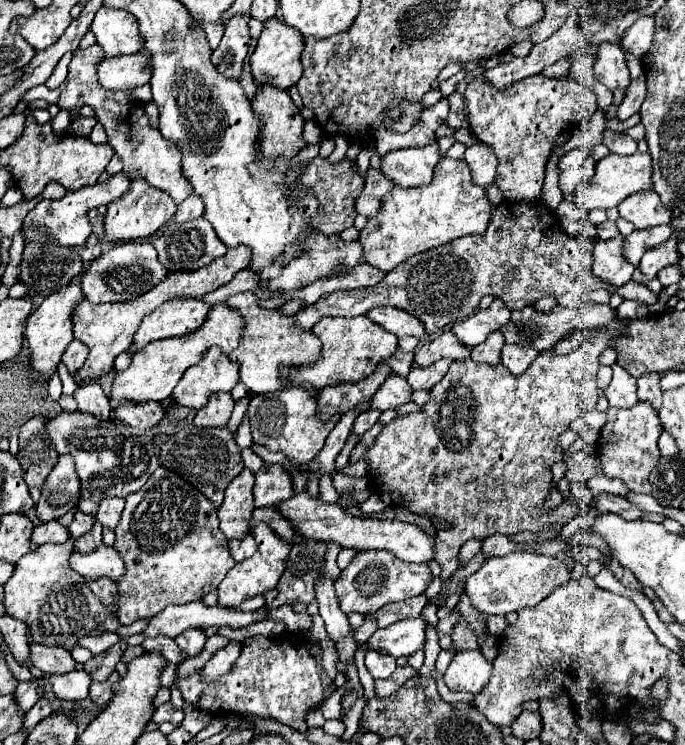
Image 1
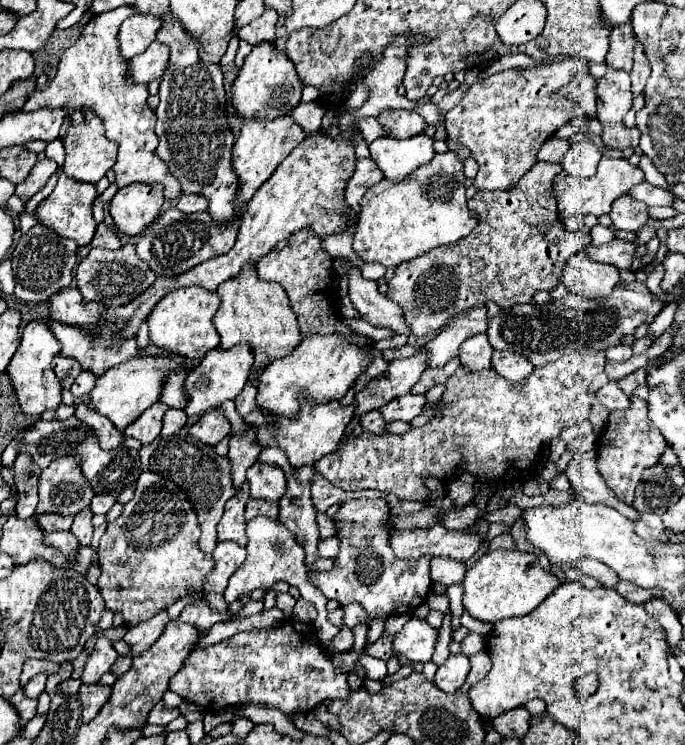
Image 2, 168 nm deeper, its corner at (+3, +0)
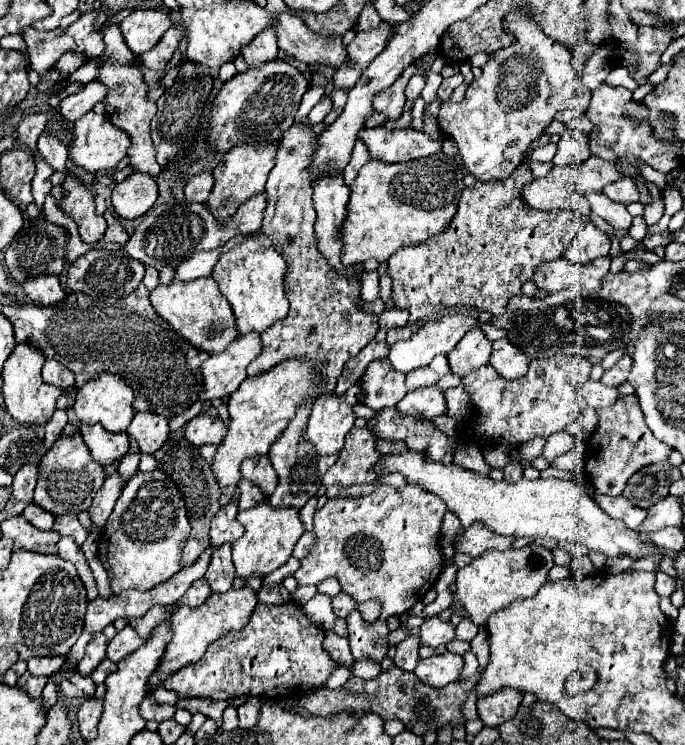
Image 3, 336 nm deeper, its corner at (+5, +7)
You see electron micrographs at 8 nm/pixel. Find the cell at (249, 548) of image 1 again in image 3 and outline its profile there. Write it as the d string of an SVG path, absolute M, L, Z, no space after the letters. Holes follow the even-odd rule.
M222 544L214 552L204 578L214 592L228 592L232 588L234 576L236 576L236 570L234 570L234 562L232 562L232 548L230 548L230 544Z

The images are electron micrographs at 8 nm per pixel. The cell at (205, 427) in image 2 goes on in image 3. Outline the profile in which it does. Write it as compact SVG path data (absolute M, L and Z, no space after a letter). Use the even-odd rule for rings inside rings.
M198 414L184 426L184 438L196 448L202 444L220 444L226 432L228 428L224 422L210 414Z

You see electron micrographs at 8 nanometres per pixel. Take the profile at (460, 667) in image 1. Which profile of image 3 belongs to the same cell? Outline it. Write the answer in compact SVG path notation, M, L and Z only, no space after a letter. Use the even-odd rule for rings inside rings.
M446 652L442 656L430 656L430 658L422 658L418 660L418 666L414 670L414 674L424 682L430 684L434 688L442 688L450 682L454 682L460 672L462 672L464 660L462 656L456 656L452 652Z

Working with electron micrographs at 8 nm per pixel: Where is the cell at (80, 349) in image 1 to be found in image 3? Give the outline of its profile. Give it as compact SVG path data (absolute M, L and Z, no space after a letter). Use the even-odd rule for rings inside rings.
M46 360L42 368L42 380L60 390L68 390L74 386L74 374L66 366L58 364L56 360Z

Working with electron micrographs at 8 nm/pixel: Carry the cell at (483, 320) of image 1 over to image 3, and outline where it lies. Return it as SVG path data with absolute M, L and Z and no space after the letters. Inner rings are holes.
M448 312L446 316L442 316L440 320L434 320L434 322L426 322L418 332L412 334L412 338L408 340L398 340L396 344L390 346L390 352L386 356L386 360L390 362L390 366L398 372L404 372L408 374L410 370L416 370L416 368L424 368L432 362L434 356L438 354L448 354L458 342L460 338L472 328L472 326L478 326L478 320L474 320L470 314L466 312Z

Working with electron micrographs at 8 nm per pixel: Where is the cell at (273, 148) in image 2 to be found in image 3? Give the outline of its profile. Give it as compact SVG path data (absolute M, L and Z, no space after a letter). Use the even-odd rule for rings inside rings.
M240 144L238 148L232 148L230 152L226 152L220 160L220 164L214 168L214 178L216 184L206 200L206 206L210 208L210 212L214 214L214 218L222 224L226 222L236 210L238 206L248 200L254 194L264 192L264 184L268 178L268 172L274 168L274 156L276 156L278 144L254 144L254 146L244 146Z

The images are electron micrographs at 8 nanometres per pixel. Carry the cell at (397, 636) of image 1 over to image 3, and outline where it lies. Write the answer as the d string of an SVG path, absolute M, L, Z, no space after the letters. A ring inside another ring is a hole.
M440 616L428 618L420 628L420 642L430 648L438 648L440 644L448 644L454 638L456 638L454 626L450 622L444 622Z

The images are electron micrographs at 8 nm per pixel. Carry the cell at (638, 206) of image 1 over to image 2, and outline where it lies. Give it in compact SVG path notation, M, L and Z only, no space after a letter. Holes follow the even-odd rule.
M624 195L624 199L616 199L616 203L612 203L610 219L612 219L612 225L616 229L638 231L650 219L648 205L632 199L630 195Z

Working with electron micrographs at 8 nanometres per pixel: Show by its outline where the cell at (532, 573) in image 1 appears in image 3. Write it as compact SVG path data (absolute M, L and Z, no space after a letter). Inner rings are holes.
M530 544L524 548L510 548L504 552L488 550L474 558L472 564L458 570L456 578L456 598L464 604L470 620L474 624L486 624L490 614L510 606L518 598L530 598L546 582L550 568L554 566L552 552L540 544Z

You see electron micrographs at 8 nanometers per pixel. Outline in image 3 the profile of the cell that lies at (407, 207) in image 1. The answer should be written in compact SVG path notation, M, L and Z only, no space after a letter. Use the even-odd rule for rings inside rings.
M442 152L398 164L370 160L362 166L350 186L348 212L342 222L342 264L352 266L370 258L382 262L388 260L398 248L414 246L436 236L456 214L462 190L462 172L454 160Z

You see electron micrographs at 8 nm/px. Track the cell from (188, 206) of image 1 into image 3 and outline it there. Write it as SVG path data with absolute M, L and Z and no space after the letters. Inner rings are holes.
M202 172L202 174L196 174L184 188L184 194L186 194L186 200L192 200L192 202L204 202L210 194L214 186L214 176L212 172Z

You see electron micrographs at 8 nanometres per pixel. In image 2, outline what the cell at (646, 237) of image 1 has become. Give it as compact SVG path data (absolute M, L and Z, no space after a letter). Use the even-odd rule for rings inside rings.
M612 239L610 243L602 247L586 245L584 249L594 261L614 265L618 269L632 269L632 261L636 257L636 243L632 241L622 241L622 239Z

